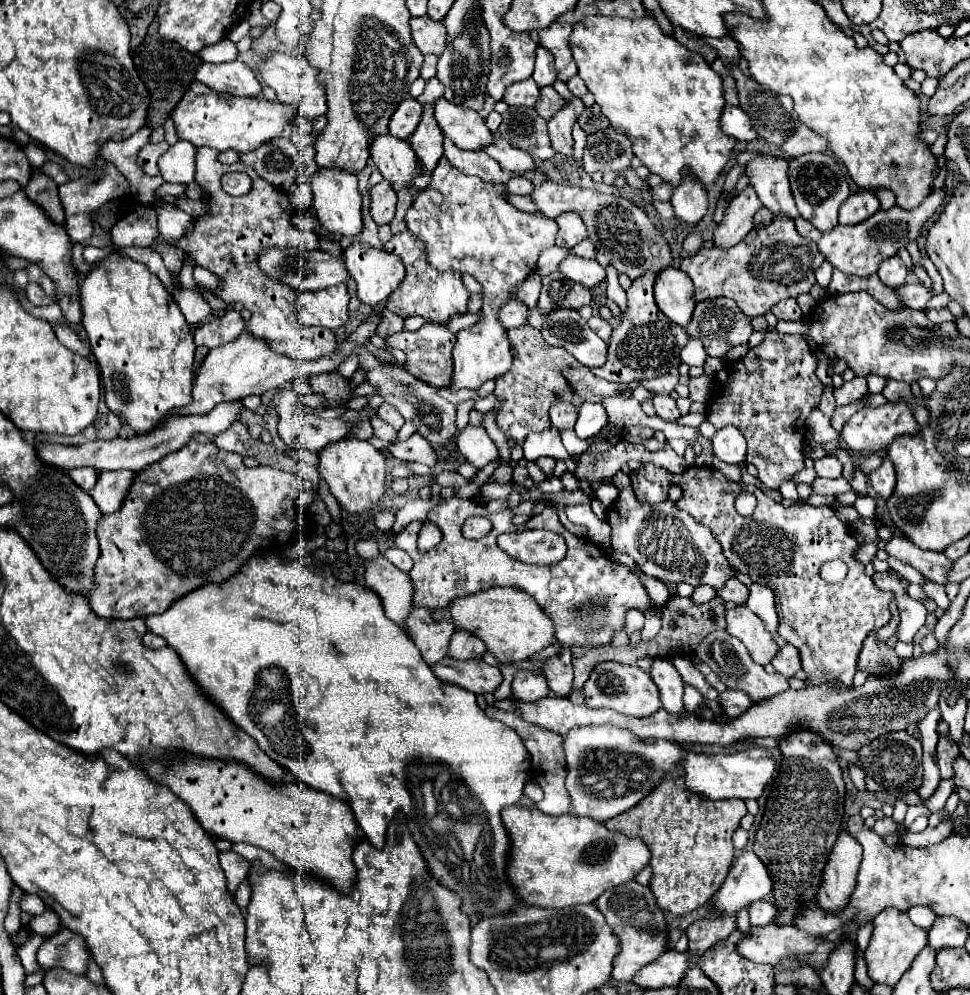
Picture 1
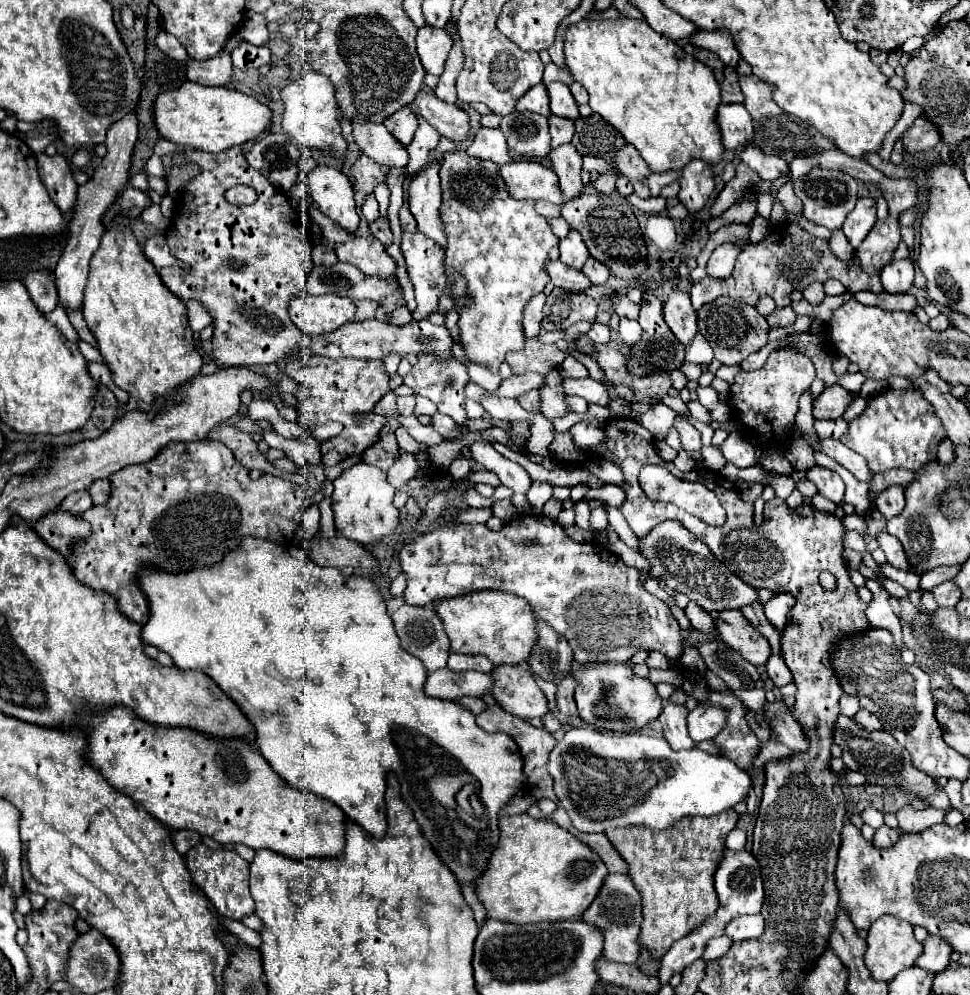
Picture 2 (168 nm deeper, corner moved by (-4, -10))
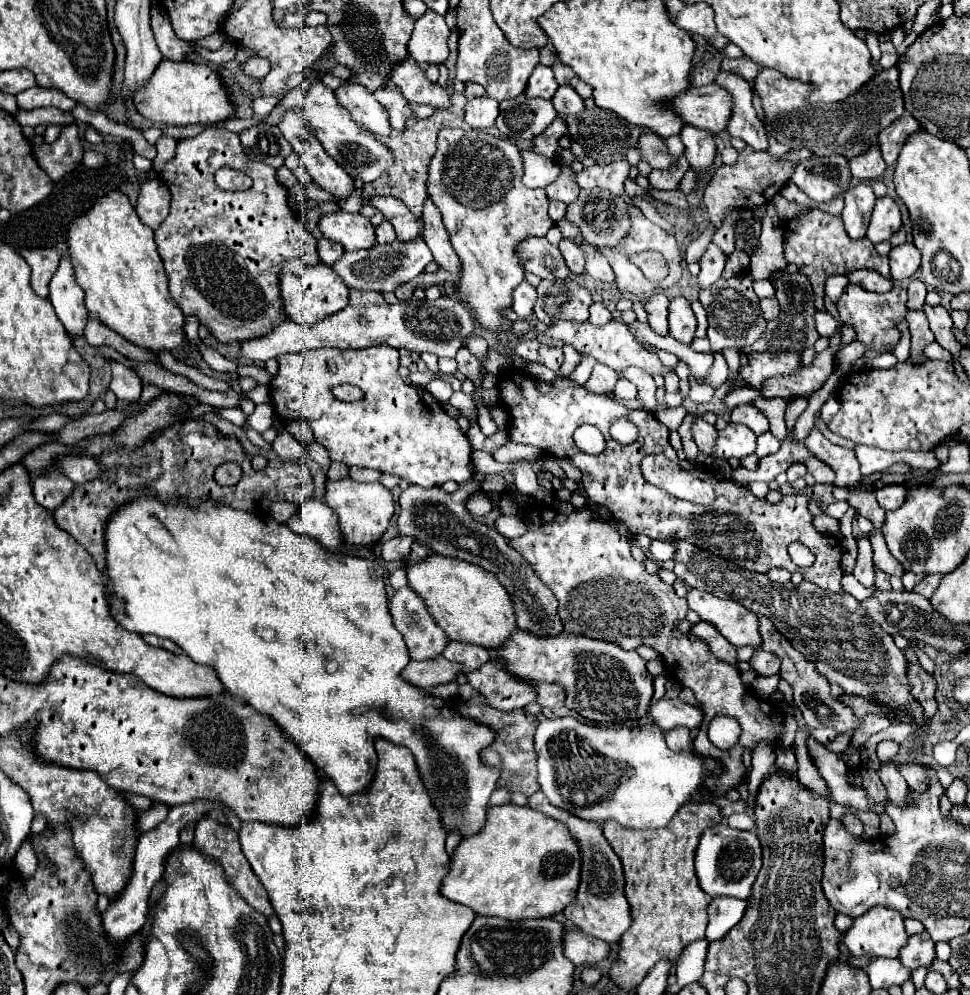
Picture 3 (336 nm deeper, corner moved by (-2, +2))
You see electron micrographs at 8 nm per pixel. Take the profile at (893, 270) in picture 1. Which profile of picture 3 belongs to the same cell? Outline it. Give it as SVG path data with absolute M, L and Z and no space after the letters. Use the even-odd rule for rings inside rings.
M911 242L895 246L889 252L889 266L891 266L891 280L905 280L911 278L921 264L921 254Z

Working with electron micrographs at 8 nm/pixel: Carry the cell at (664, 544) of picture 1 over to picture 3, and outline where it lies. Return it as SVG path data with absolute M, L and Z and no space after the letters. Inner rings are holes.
M679 538L679 540L673 540L671 544L675 546L673 572L677 570L675 576L685 580L689 588L709 592L717 598L735 600L735 602L743 604L745 608L749 608L751 612L767 616L775 624L775 628L793 644L793 648L797 648L809 662L813 662L817 672L821 672L821 676L825 676L831 684L839 684L847 696L861 696L865 700L877 702L883 710L887 710L889 720L893 724L913 724L915 726L915 730L911 732L913 742L925 740L927 730L929 730L929 718L925 718L923 706L911 694L911 682L907 678L907 670L909 670L907 664L909 662L905 658L905 652L901 652L895 646L893 636L889 636L887 632L881 630L879 624L873 624L873 620L869 620L867 612L861 610L861 604L853 596L825 592L823 588L819 588L817 584L811 584L807 580L803 580L799 586L793 586L791 582L773 584L773 582L769 582L767 574L755 574L755 572L749 572L745 568L737 568L737 564L727 562L719 556L713 556L711 552L705 552L687 540Z

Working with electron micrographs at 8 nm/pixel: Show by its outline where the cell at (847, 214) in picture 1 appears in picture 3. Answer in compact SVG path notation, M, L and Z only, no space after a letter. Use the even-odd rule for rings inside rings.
M855 184L845 192L845 208L843 208L843 226L845 232L857 240L863 238L867 232L867 224L875 206L875 194L869 184Z

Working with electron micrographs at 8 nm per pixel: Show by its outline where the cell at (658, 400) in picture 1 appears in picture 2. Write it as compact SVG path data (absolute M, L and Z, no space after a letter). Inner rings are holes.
M677 420L675 422L675 428L679 430L681 434L681 444L683 444L683 450L693 454L693 452L701 452L703 444L701 444L701 434L697 428L693 428L689 422L685 420Z

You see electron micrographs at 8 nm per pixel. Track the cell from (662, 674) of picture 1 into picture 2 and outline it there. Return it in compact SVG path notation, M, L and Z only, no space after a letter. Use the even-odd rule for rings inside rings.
M665 700L659 722L663 724L663 736L667 738L671 748L689 750L695 746L695 742L687 736L687 708L685 706L673 706L669 700Z

